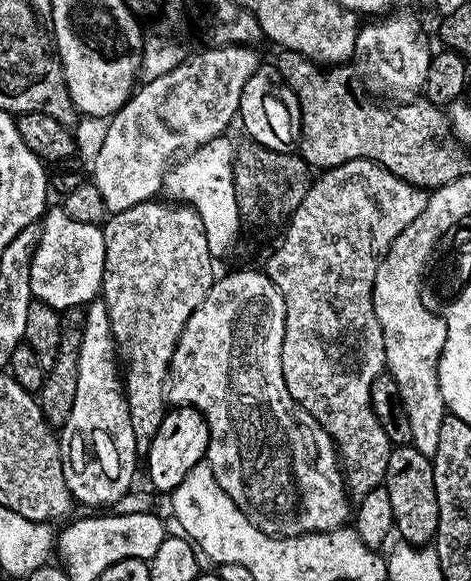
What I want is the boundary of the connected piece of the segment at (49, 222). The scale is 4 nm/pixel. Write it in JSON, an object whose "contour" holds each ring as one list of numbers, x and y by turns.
{"contour":[[62,208,51,210,49,209,43,215,40,238,37,241,37,248,33,252,33,260,30,264,30,288,33,299,50,304,61,312,87,307,89,302,97,301,104,285,106,244,104,243,103,229,95,222,70,220,70,216]]}

